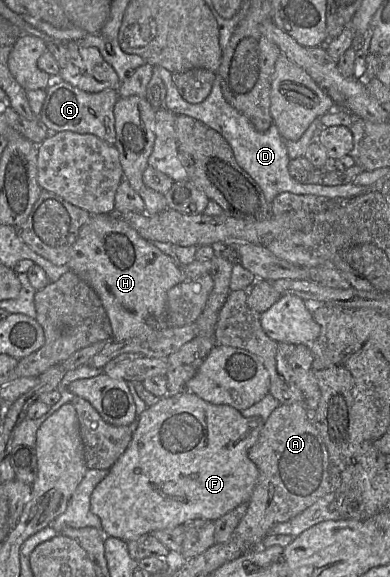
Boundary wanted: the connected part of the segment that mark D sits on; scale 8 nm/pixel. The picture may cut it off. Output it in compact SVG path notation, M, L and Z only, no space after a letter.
M154 67L157 70L165 86L164 107L174 115L187 115L204 122L217 132L219 132L232 148L233 154L238 164L258 183L266 201L271 204L273 199L284 191L289 191L298 195L316 195L324 196L333 200L345 200L363 194L372 189L354 184L353 182L325 186L321 184L306 184L295 180L288 171L290 161L285 140L280 135L277 127L272 126L265 132L259 132L255 129L249 119L230 105L224 98L220 76L215 75L210 94L200 103L192 104L187 102L179 94L172 81L172 73L163 67Z

